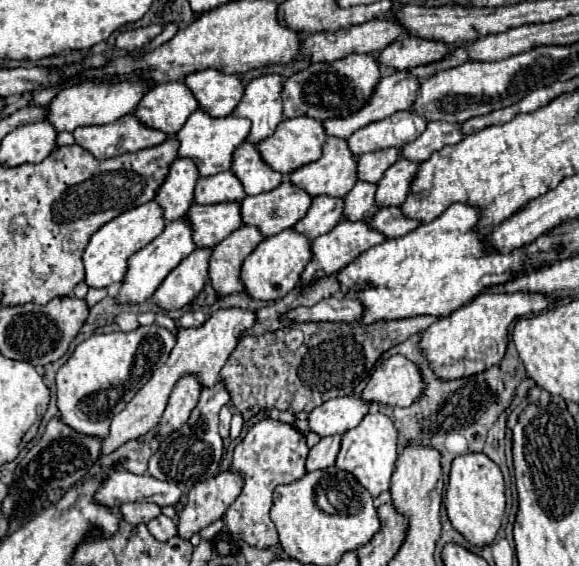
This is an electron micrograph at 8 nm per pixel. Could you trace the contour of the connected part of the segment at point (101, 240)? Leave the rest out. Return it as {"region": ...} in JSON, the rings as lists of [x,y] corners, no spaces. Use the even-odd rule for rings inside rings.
{"region":[[[148,201],[140,207],[134,207],[130,211],[124,211],[116,219],[102,225],[88,241],[82,261],[86,269],[86,285],[88,287],[108,287],[112,283],[118,283],[124,279],[126,273],[126,261],[132,253],[146,247],[150,241],[154,241],[164,231],[164,219],[162,219],[162,207],[156,201]]]}

